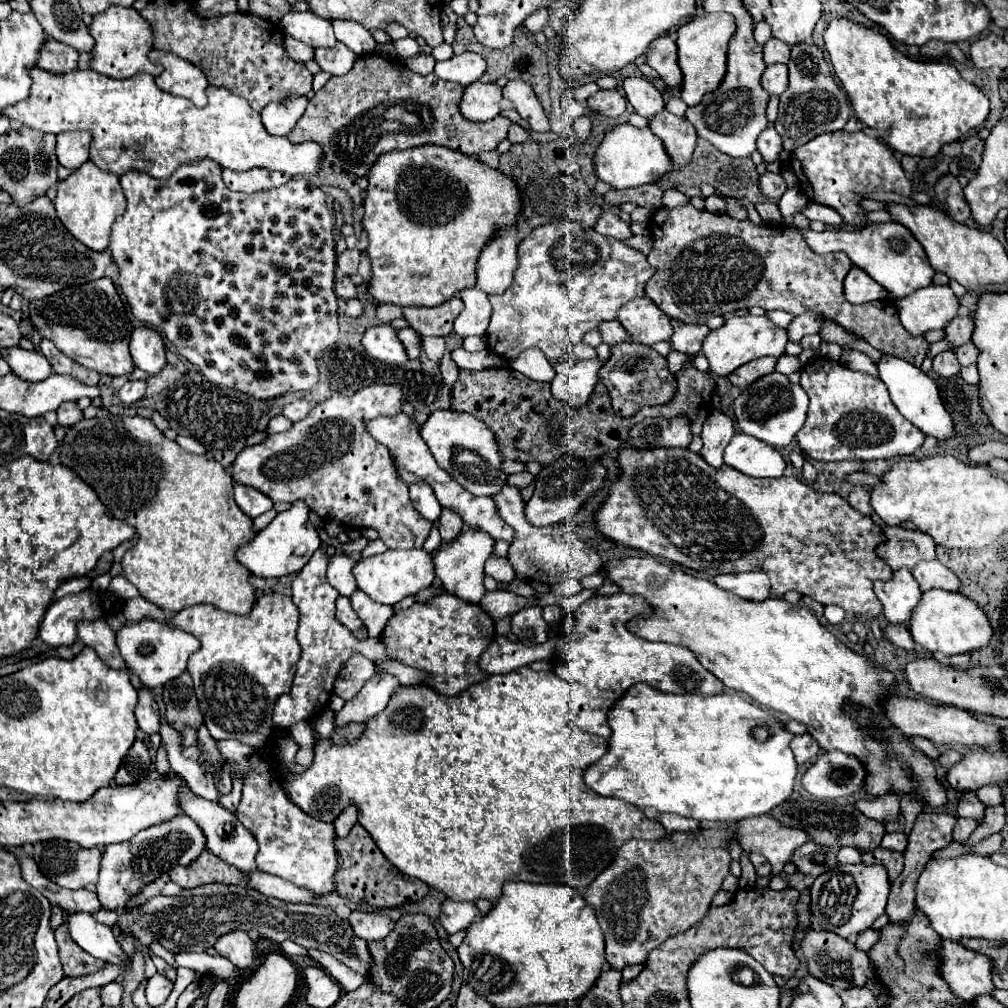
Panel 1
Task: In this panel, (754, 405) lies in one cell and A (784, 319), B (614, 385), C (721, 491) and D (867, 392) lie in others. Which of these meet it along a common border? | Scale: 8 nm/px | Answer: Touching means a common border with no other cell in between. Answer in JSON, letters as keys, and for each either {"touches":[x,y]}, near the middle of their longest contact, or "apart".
{"A":"apart","B":"apart","C":"apart","D":{"touches":[806,410]}}

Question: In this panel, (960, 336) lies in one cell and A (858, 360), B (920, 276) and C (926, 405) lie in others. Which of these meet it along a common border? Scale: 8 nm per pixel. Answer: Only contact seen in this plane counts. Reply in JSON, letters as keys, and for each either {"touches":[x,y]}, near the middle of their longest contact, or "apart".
{"A":"apart","B":"apart","C":"apart"}

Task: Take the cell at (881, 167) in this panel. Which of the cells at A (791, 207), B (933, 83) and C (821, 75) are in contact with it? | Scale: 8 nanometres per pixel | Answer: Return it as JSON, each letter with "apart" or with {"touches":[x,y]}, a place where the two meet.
{"A":{"touches":[803,192]},"B":{"touches":[885,144]},"C":{"touches":[815,137]}}

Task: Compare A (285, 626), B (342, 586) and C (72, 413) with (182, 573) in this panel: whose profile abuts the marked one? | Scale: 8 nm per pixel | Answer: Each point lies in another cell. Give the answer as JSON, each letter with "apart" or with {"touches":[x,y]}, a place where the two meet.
{"A":{"touches":[218,607]},"B":"apart","C":{"touches":[76,422]}}

